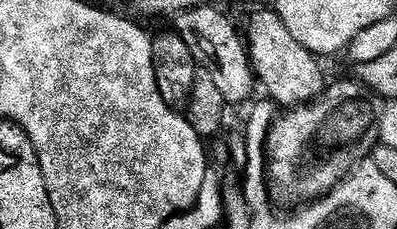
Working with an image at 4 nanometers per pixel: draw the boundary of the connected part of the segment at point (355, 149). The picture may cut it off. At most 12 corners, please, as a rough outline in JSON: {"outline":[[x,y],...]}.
{"outline":[[335,81],[280,112],[269,193],[326,197],[377,144],[381,98]]}

